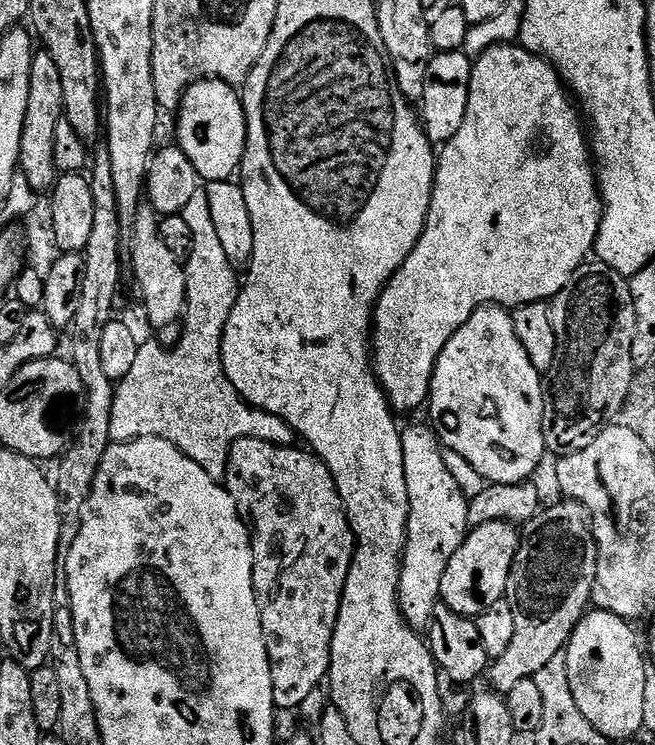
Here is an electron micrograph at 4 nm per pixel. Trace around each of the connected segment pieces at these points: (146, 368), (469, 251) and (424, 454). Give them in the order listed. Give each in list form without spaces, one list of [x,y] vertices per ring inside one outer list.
[[[201,190],[190,198],[190,206],[182,213],[186,226],[190,226],[190,234],[194,238],[192,253],[184,264],[184,277],[188,283],[188,302],[182,317],[184,333],[173,352],[164,348],[147,348],[141,346],[134,358],[134,366],[130,374],[123,376],[115,385],[116,397],[110,418],[110,434],[117,437],[120,432],[125,441],[139,439],[142,436],[157,436],[170,442],[184,451],[210,478],[223,481],[228,474],[228,455],[234,442],[254,438],[277,444],[283,448],[291,448],[298,437],[285,420],[274,414],[253,408],[238,394],[238,390],[230,382],[222,364],[222,338],[224,327],[240,296],[241,281],[236,281],[238,269],[226,258],[226,249],[218,238],[218,230],[214,230],[214,218],[210,216],[210,202],[207,191]]]
[[[515,43],[499,44],[486,49],[480,56],[475,57],[470,78],[470,90],[468,91],[466,118],[462,122],[462,130],[458,130],[458,134],[454,134],[454,138],[443,145],[442,151],[439,153],[436,181],[432,187],[432,201],[422,234],[418,238],[410,258],[406,258],[406,262],[392,276],[391,282],[384,288],[383,295],[376,303],[372,326],[374,371],[393,409],[400,413],[412,412],[415,408],[423,409],[425,407],[428,393],[432,391],[434,366],[438,362],[446,342],[450,342],[450,338],[454,338],[456,331],[468,321],[470,314],[474,314],[474,310],[485,306],[538,304],[551,301],[553,296],[560,293],[570,282],[572,275],[580,269],[580,265],[593,255],[603,213],[604,201],[600,198],[598,172],[594,167],[590,136],[586,131],[586,124],[582,119],[582,112],[577,101],[570,95],[555,68],[541,56],[533,56],[531,52]]]
[[[427,423],[424,424],[412,424],[409,428],[405,427],[400,434],[402,466],[406,470],[408,487],[408,541],[404,543],[404,555],[400,566],[400,609],[408,625],[417,630],[427,629],[431,625],[434,610],[437,604],[441,603],[440,587],[448,570],[448,563],[470,531],[469,500],[462,494],[462,490],[458,490],[454,474],[446,470],[444,452],[435,431]]]

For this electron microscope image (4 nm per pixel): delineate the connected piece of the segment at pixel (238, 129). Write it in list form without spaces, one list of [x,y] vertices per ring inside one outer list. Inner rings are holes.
[[[199,80],[184,92],[178,109],[180,121],[176,124],[178,146],[190,158],[194,170],[201,181],[232,180],[240,171],[240,163],[244,161],[244,151],[248,145],[248,119],[244,116],[244,101],[235,87],[221,80]]]

